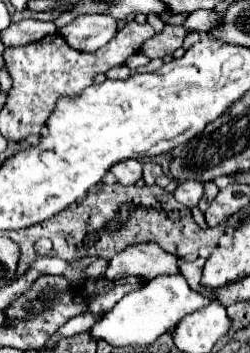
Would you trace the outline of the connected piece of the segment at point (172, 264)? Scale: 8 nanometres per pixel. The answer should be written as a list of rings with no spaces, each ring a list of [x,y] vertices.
[[[139,243],[117,253],[103,273],[105,279],[121,279],[121,277],[139,277],[143,281],[155,279],[163,273],[177,273],[177,257],[159,249],[155,243]]]

